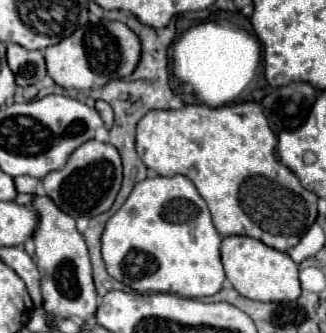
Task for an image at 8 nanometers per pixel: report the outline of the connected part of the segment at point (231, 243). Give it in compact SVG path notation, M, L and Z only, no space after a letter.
M244 235L224 237L220 245L220 255L222 255L226 279L240 295L261 302L296 301L300 297L298 265L290 259L290 255Z

